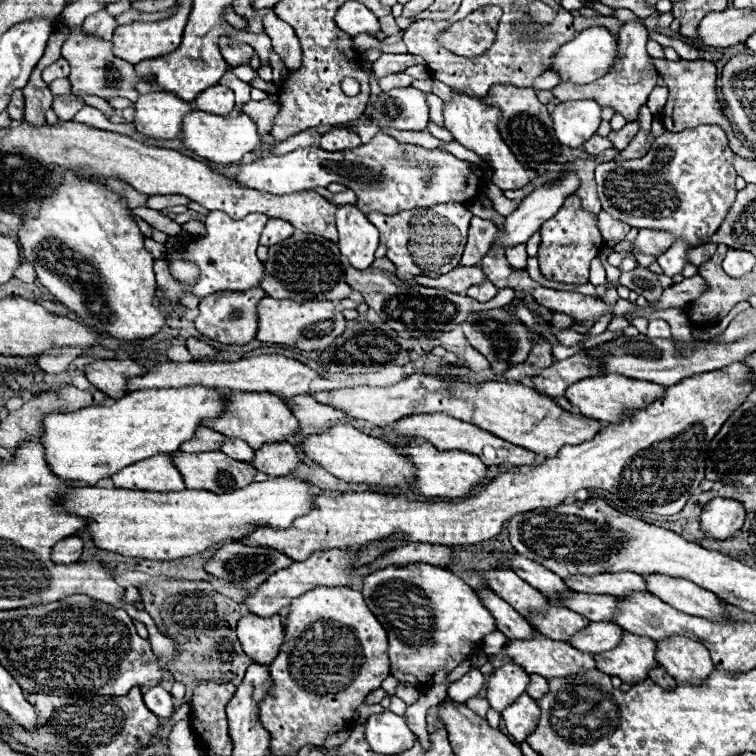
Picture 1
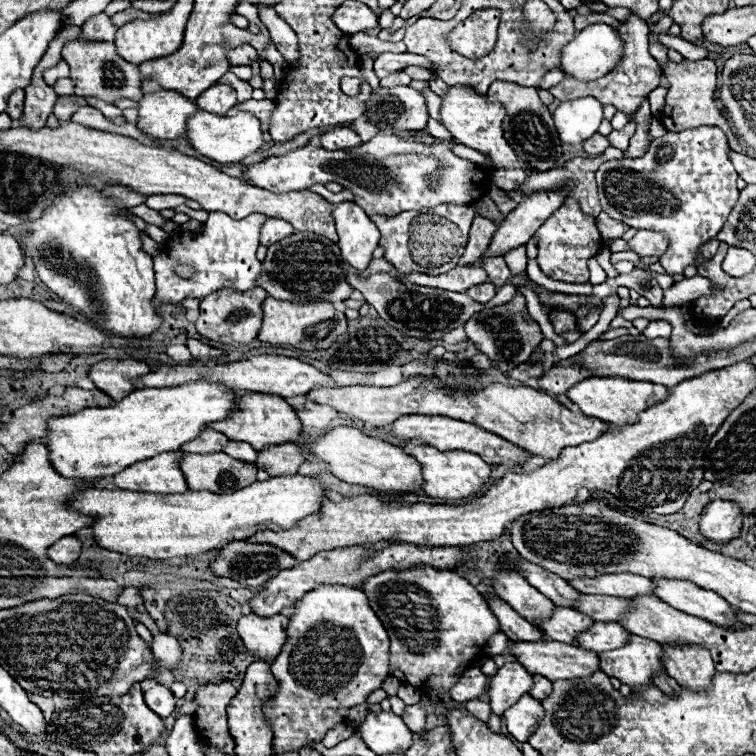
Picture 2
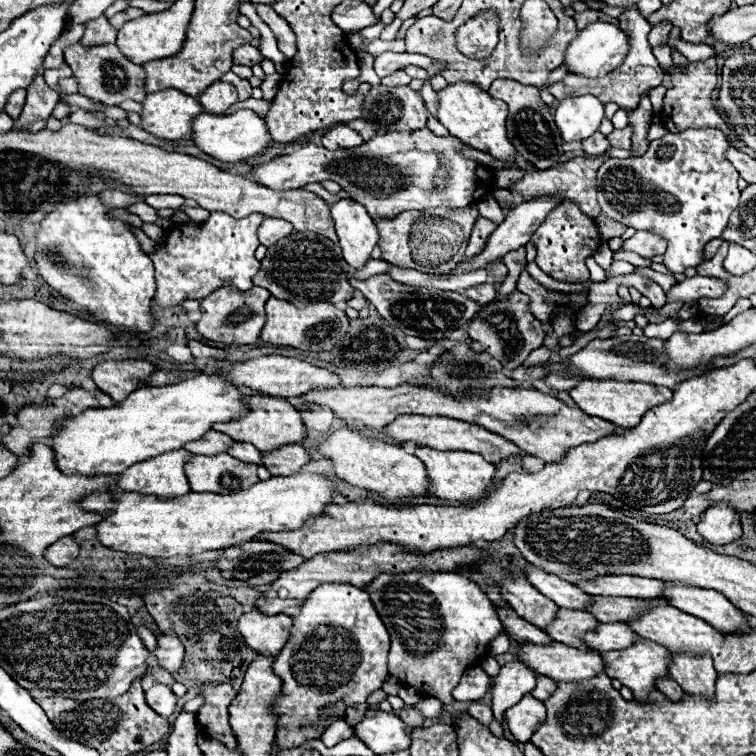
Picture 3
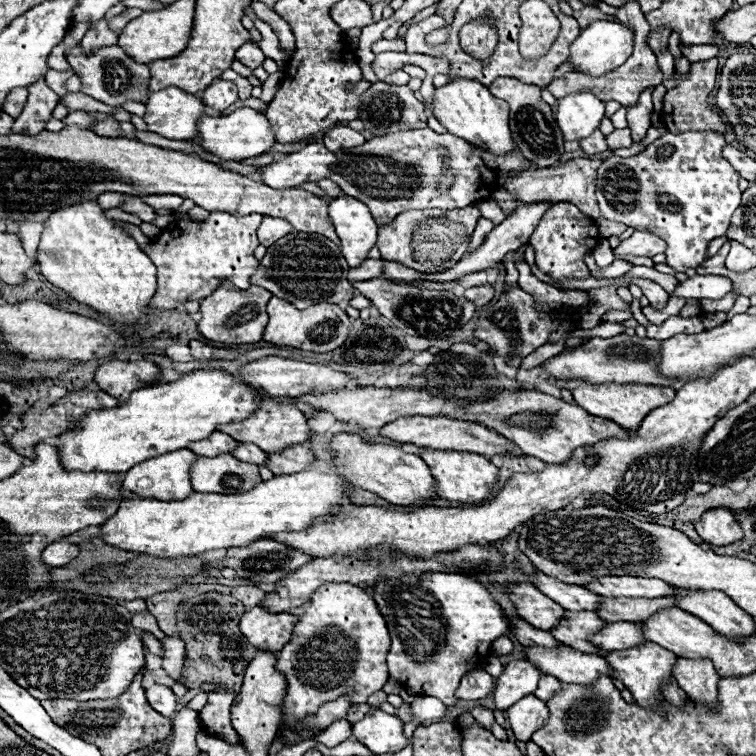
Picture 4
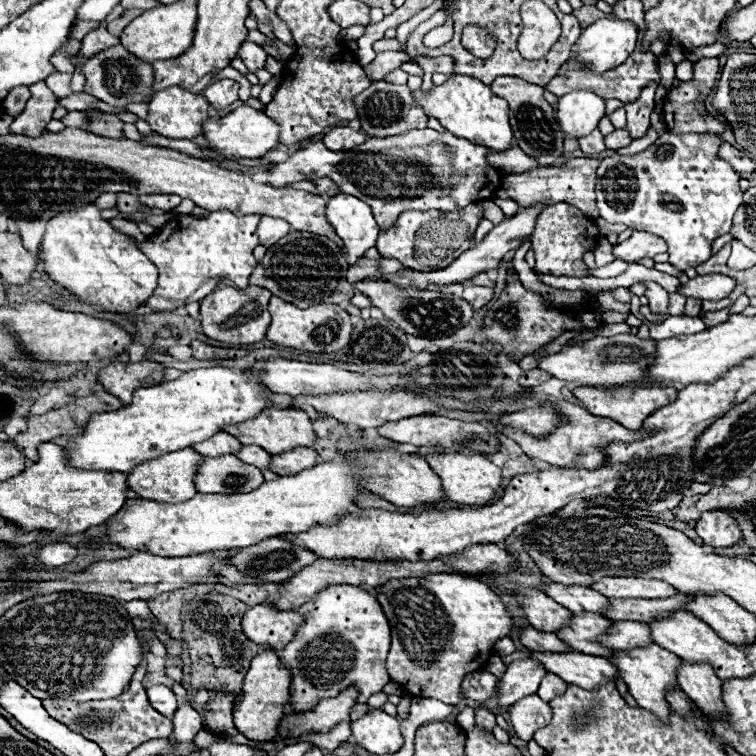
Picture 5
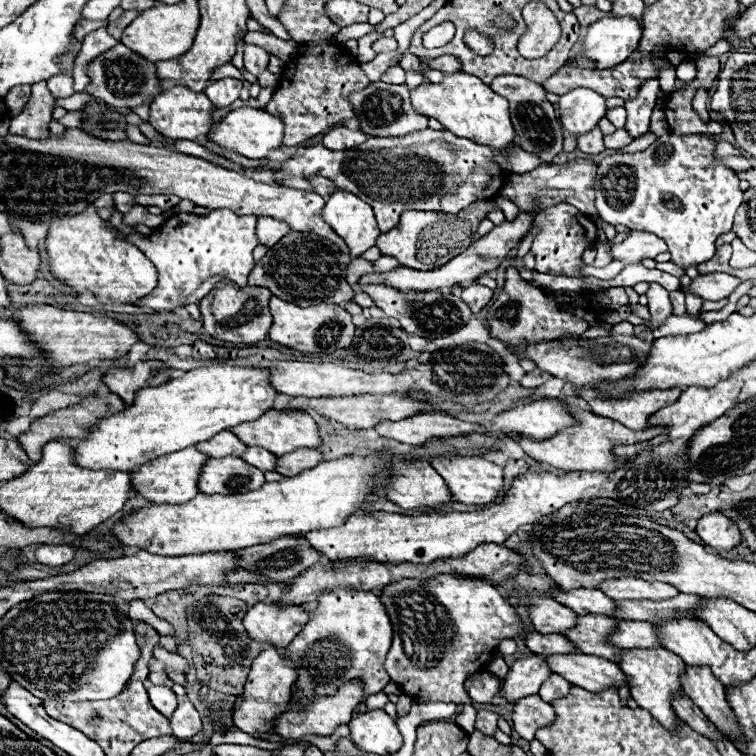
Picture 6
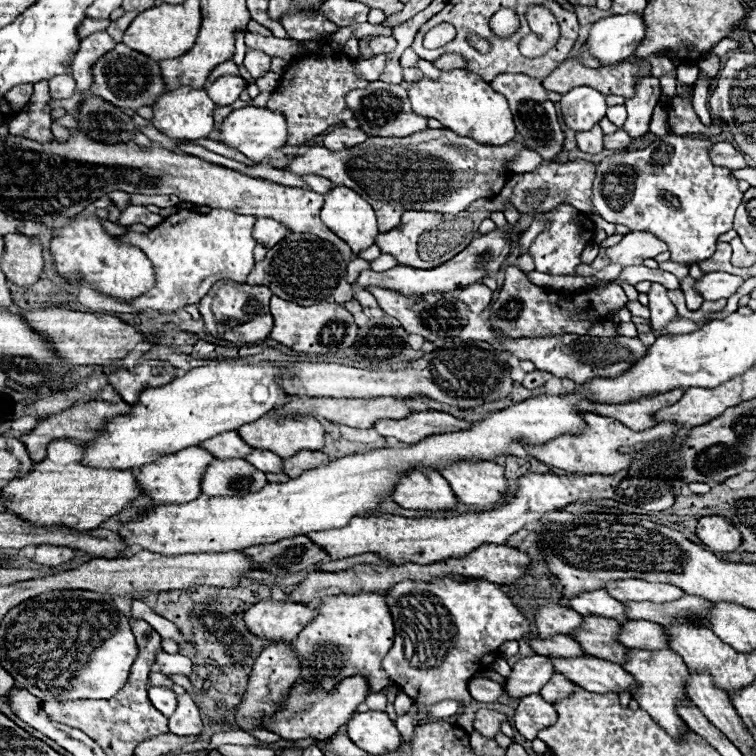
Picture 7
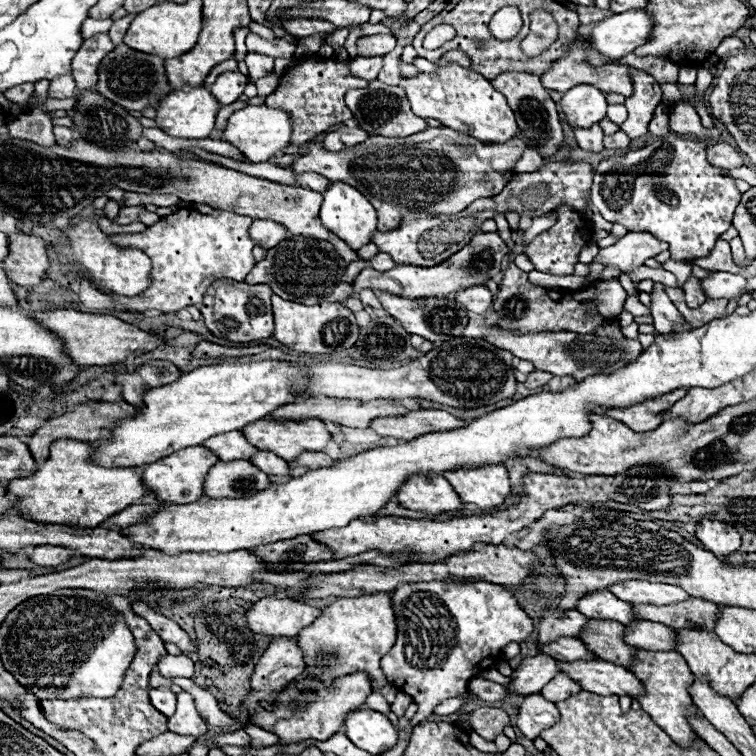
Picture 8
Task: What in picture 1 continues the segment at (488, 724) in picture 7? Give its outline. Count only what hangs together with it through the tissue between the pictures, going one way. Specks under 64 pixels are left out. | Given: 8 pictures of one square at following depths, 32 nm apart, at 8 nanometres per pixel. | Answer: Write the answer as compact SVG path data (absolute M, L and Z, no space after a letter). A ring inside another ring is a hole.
M470 698L470 700L466 702L466 706L468 706L474 714L478 714L480 718L486 718L486 712L488 712L488 708L490 708L488 700L484 700L484 698Z

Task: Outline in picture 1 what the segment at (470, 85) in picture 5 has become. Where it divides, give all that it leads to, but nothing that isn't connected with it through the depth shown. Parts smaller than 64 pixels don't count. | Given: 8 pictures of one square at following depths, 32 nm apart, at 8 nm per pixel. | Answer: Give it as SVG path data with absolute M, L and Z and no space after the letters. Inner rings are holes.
M452 90L452 98L448 102L444 102L442 116L444 116L444 126L452 132L456 142L466 146L468 150L474 150L484 160L490 160L490 168L494 172L494 176L490 178L492 184L496 184L500 190L518 190L518 188L524 188L530 182L532 172L526 170L516 160L516 156L512 154L512 150L506 146L506 142L500 136L500 130L498 130L498 122L502 118L500 108L484 104L482 98L468 96L468 94L462 94L458 90Z

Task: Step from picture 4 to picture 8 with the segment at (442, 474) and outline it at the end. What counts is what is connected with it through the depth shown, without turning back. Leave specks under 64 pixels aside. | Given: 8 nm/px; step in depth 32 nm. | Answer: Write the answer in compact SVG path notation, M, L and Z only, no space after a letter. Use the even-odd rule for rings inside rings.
M480 466L470 470L446 472L446 480L454 486L466 504L476 504L482 510L502 506L514 494L508 470L498 466Z

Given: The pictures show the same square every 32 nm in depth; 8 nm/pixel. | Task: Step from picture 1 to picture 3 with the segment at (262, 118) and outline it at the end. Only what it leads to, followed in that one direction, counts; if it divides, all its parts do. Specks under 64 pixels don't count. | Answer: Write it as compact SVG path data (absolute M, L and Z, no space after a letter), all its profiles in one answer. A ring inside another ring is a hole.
M248 98L248 100L244 100L244 102L232 104L232 106L226 110L226 114L236 112L238 108L250 108L250 110L254 110L256 114L260 114L260 116L264 118L264 116L268 114L268 110L270 110L270 102L266 102L266 100L256 100L256 98Z

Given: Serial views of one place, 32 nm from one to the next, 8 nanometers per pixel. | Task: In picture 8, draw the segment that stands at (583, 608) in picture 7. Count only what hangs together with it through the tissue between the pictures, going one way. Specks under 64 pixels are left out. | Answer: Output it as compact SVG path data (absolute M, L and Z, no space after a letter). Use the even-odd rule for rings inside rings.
M608 590L586 594L584 598L578 600L576 610L586 614L588 618L616 620L616 622L622 622L622 624L632 624L632 622L640 620L640 618L634 616L632 604L620 602L620 598L616 598L614 594L608 594Z

